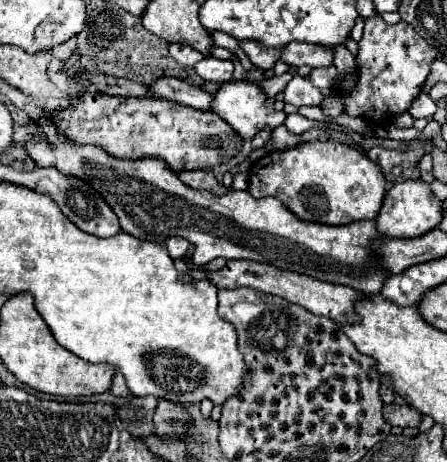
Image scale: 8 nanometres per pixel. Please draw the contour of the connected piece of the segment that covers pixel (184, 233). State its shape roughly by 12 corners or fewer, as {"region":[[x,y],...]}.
{"region":[[31,139],[125,233],[379,293],[373,221],[295,219],[275,197],[191,191],[159,159]]}

